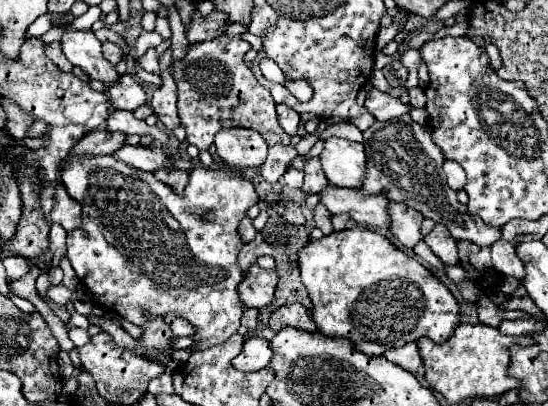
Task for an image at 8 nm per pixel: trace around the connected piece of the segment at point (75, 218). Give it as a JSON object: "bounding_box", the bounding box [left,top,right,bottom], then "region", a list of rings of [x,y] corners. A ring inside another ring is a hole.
{"bounding_box":[51,184,81,232],"region":[[[57,184],[57,188],[55,188],[51,220],[61,224],[67,232],[81,224],[81,204],[67,194],[63,184]]]}

